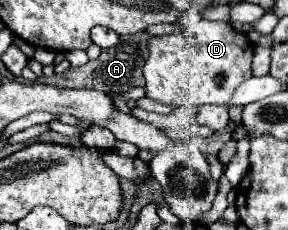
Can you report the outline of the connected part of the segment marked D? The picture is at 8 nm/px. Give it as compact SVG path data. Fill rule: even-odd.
M201 21L197 27L187 27L181 33L153 37L149 43L149 57L143 67L145 75L145 95L163 105L181 107L181 105L225 105L233 97L235 89L251 77L251 59L253 47L247 43L247 37L241 31L225 25L223 21Z

